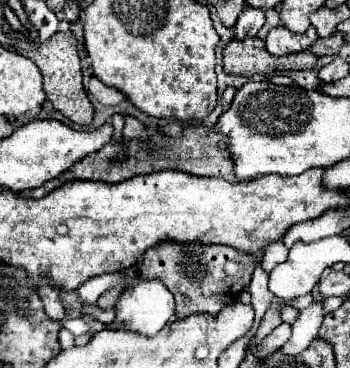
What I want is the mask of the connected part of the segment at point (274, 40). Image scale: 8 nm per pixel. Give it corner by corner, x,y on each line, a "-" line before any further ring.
277,26
275,30
271,30
265,38
265,46
267,52
273,56
285,56
285,54
293,54
293,52
303,52
307,50
315,40
317,40
317,32
311,26
307,32
303,34
295,34
285,26

